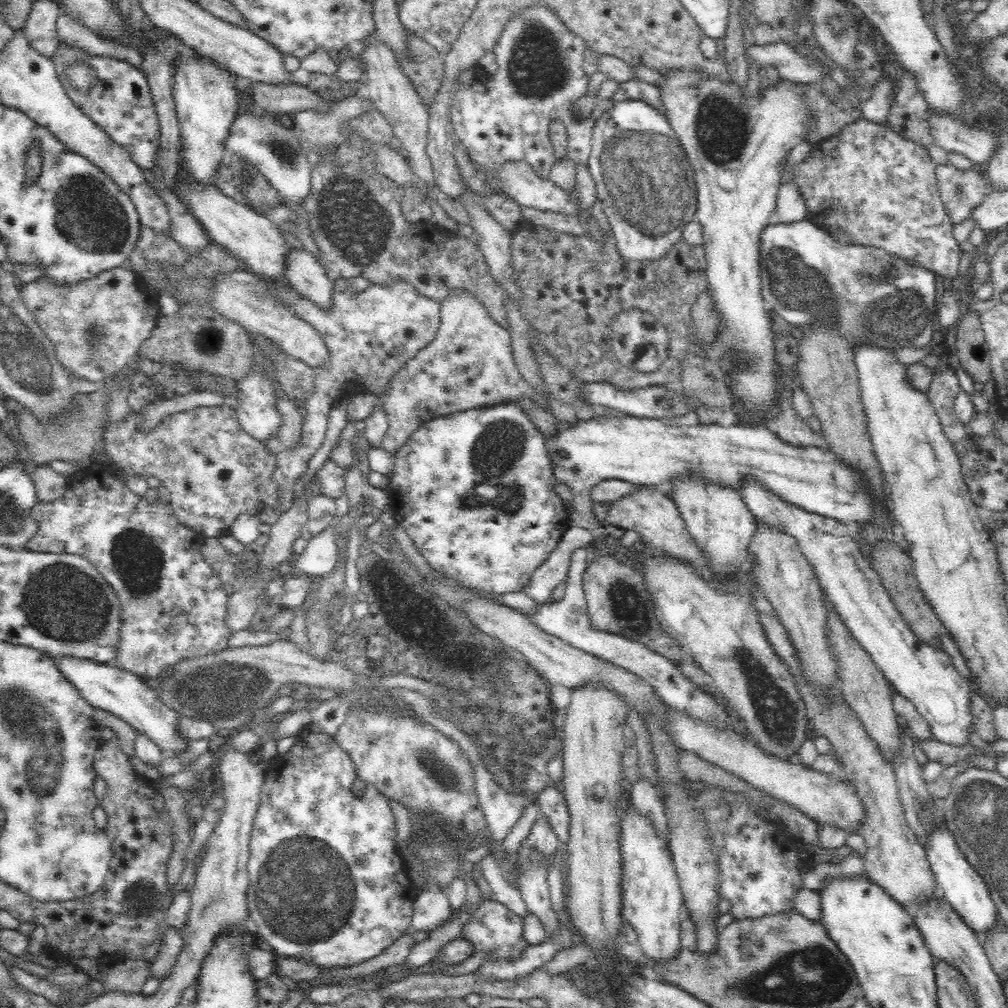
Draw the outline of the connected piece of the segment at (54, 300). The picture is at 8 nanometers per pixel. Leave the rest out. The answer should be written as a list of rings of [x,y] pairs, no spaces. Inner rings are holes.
[[[116,267],[103,270],[94,278],[80,279],[75,283],[56,283],[50,277],[41,276],[33,282],[19,283],[21,302],[56,350],[57,361],[76,379],[94,384],[106,380],[126,370],[135,359],[140,346],[152,335],[159,321],[160,301],[148,281],[136,274],[132,268]]]

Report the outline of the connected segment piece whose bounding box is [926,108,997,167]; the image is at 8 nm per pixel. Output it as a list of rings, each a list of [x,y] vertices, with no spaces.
[[[927,110],[927,122],[934,137],[934,144],[948,152],[960,152],[972,163],[982,167],[988,165],[997,139],[991,128],[976,128],[965,120],[948,113]]]

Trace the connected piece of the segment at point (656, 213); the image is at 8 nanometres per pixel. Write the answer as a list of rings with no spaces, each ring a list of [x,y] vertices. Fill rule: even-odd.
[[[643,100],[615,102],[595,122],[592,137],[588,170],[595,182],[597,198],[603,202],[604,213],[616,237],[620,254],[631,261],[663,257],[683,238],[684,227],[694,218],[697,210],[695,172],[665,113]]]

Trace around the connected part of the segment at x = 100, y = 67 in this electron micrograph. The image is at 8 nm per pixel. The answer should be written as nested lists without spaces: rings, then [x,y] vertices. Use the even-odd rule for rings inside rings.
[[[59,40],[59,46],[53,58],[60,82],[75,105],[100,125],[104,132],[111,135],[117,144],[128,150],[132,160],[140,168],[143,168],[144,171],[151,169],[157,158],[158,150],[161,149],[162,134],[160,134],[159,118],[155,112],[155,104],[144,71],[128,61],[106,56],[91,56],[81,48],[68,46],[61,40]],[[74,62],[87,64],[94,72],[97,72],[93,80],[96,81],[96,86],[92,86],[92,90],[79,92],[70,86],[68,75],[64,70],[66,66]],[[101,77],[104,79],[104,84],[101,84]],[[102,86],[104,86],[104,96],[100,94]]]

